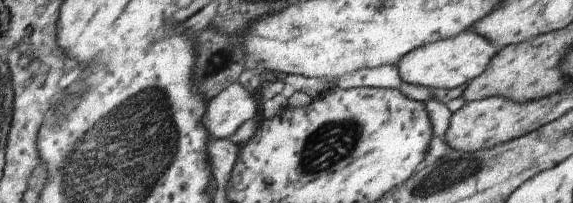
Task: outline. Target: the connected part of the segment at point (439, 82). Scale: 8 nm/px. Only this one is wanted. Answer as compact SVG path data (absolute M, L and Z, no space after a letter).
M468 30L451 39L439 39L433 43L425 43L415 51L409 51L403 59L397 61L396 67L399 69L401 82L448 90L465 85L481 75L495 55L497 47L493 47L483 35Z

